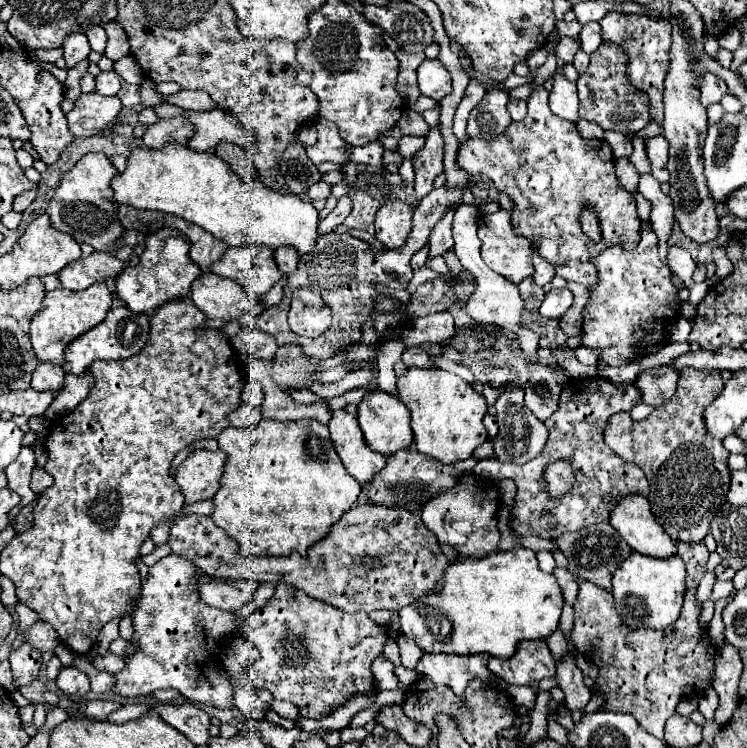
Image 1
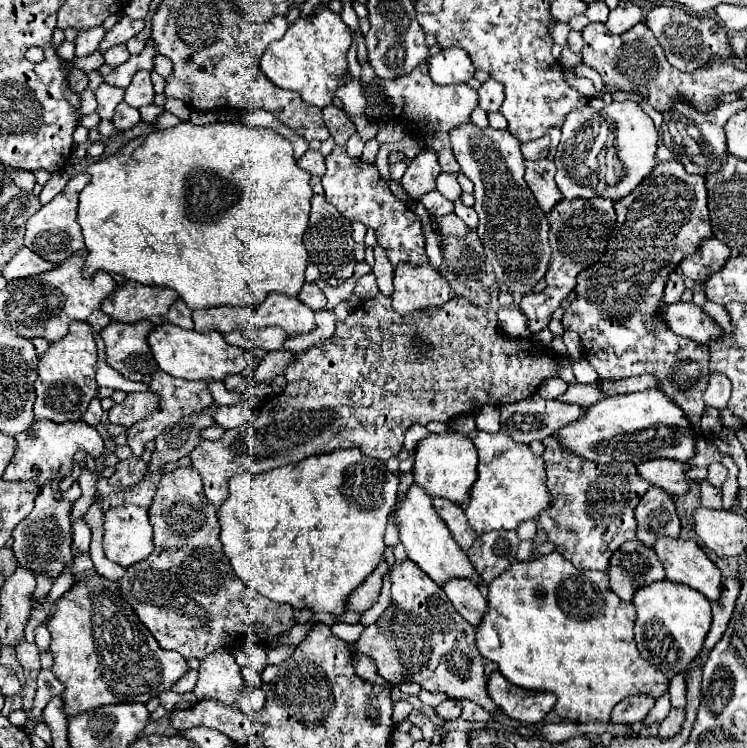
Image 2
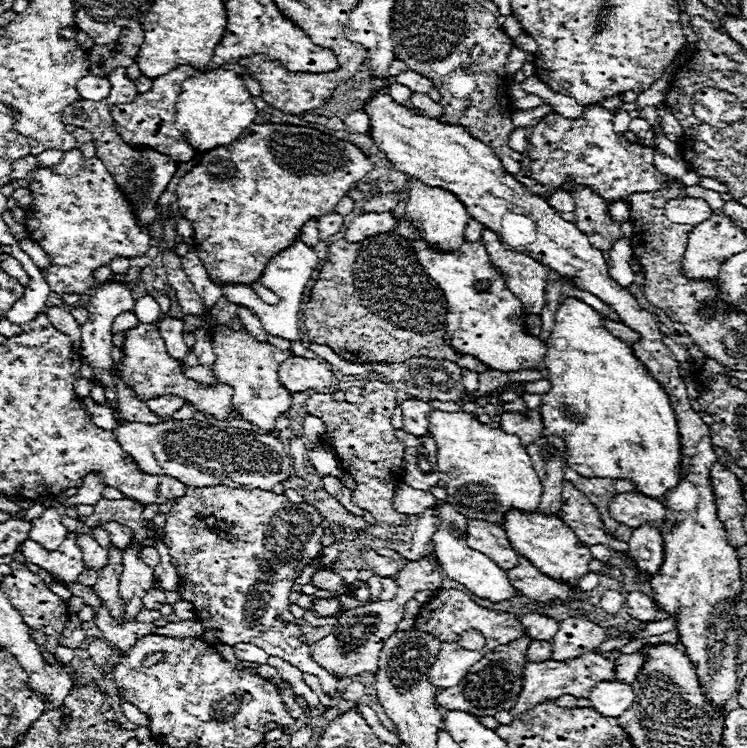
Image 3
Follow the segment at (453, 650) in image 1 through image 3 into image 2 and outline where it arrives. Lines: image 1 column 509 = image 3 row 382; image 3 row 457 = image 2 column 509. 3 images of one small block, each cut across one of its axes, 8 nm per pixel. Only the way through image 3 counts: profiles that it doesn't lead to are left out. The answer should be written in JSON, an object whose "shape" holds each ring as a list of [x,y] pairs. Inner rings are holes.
{"shape":[[[552,552],[540,558],[530,558],[524,562],[514,562],[514,568],[502,572],[498,578],[492,580],[492,584],[488,584],[488,608],[486,614],[482,616],[482,622],[476,628],[476,646],[480,650],[480,654],[486,660],[492,660],[498,664],[500,672],[504,674],[506,680],[510,680],[512,684],[526,688],[526,690],[546,690],[546,692],[554,692],[556,694],[556,706],[554,710],[558,712],[560,718],[568,718],[568,720],[576,720],[576,722],[602,722],[602,724],[610,724],[610,714],[612,708],[634,694],[652,694],[654,698],[660,698],[664,694],[664,690],[668,688],[668,678],[658,672],[654,666],[650,666],[638,652],[636,642],[634,642],[634,608],[628,602],[622,602],[608,586],[608,572],[596,572],[596,570],[588,570],[588,572],[580,572],[576,570],[560,552]],[[538,588],[542,588],[542,596],[538,594]]]}

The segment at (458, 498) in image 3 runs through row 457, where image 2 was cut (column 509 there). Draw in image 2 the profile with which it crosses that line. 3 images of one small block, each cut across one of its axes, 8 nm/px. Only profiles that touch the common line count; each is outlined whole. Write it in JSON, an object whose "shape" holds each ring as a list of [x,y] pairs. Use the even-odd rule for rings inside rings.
{"shape":[[[476,432],[474,446],[478,450],[478,478],[472,484],[466,518],[478,536],[490,530],[514,530],[520,522],[532,520],[550,504],[550,492],[546,490],[544,460],[536,458],[528,444],[518,444],[502,432]]]}

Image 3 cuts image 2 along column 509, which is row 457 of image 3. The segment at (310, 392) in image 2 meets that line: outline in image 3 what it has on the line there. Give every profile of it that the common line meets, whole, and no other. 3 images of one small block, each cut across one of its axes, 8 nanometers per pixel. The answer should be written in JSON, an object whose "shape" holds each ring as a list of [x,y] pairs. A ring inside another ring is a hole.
{"shape":[[[370,380],[366,384],[366,390],[356,404],[336,402],[330,394],[318,392],[306,400],[306,412],[318,416],[326,426],[322,442],[336,452],[340,466],[356,480],[356,490],[352,492],[354,502],[368,510],[380,526],[400,526],[410,520],[408,514],[400,514],[392,508],[394,492],[404,476],[404,446],[394,436],[394,428],[390,424],[394,406],[394,388],[388,382],[378,380]]]}

